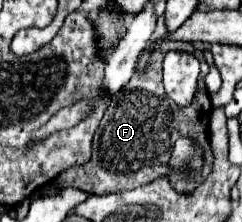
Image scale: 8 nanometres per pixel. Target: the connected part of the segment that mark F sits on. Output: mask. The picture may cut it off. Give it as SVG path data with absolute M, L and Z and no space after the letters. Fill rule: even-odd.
M163 40L161 44L153 46L153 52L149 56L145 72L135 72L135 76L121 88L121 92L111 96L111 102L105 110L105 116L95 132L93 138L93 156L83 166L73 166L57 180L51 182L51 186L57 188L79 188L89 194L103 194L103 192L117 192L117 190L133 190L137 186L145 186L151 180L157 180L161 176L173 174L169 168L173 144L181 136L189 136L203 150L211 150L209 138L207 138L207 126L211 116L211 100L205 94L205 106L193 104L189 110L179 108L169 100L169 96L163 90L161 82L161 62L165 52L171 48L177 48L177 42Z

